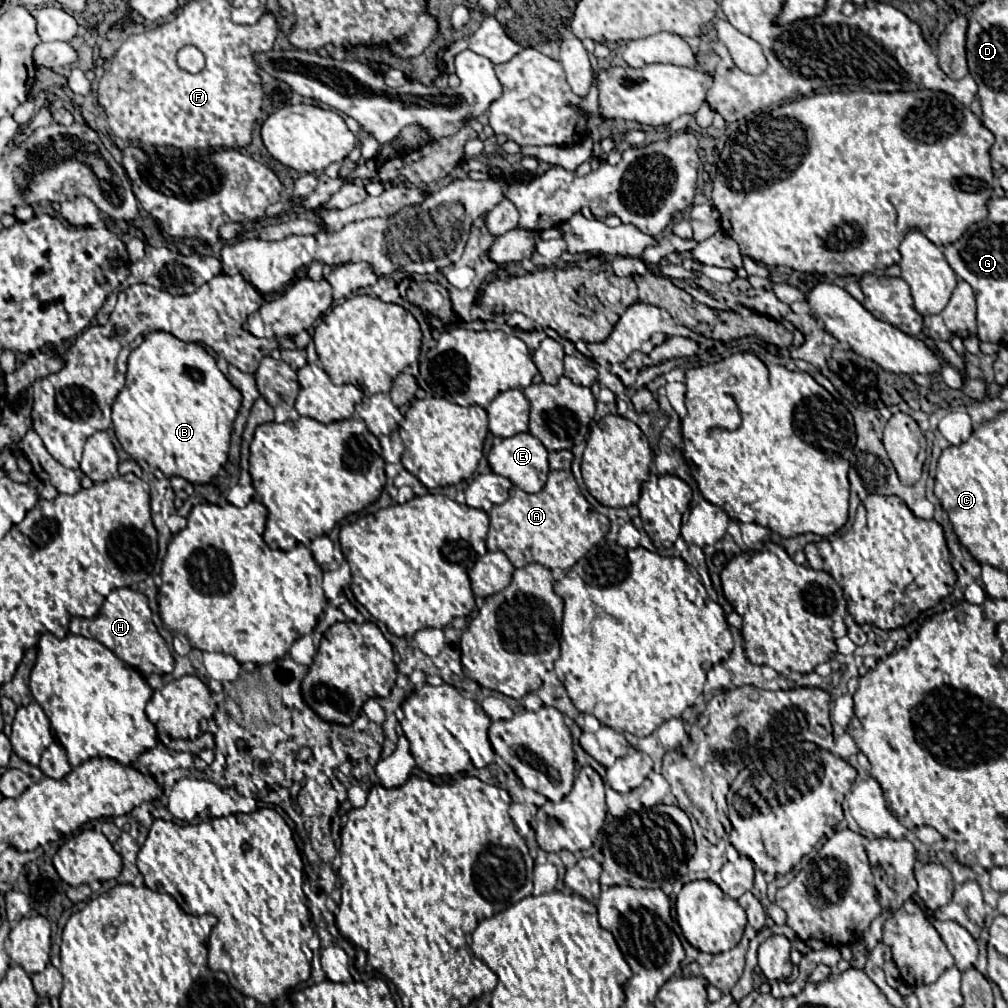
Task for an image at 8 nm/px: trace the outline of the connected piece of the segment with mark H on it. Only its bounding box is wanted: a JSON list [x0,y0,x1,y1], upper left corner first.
[71,587,173,676]

